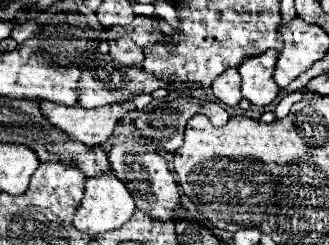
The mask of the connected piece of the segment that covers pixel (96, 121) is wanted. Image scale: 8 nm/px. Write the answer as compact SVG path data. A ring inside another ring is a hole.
M54 102L40 104L42 112L46 112L46 118L62 128L68 136L74 136L76 140L82 140L84 144L98 144L102 146L108 142L110 136L114 136L116 124L132 110L136 110L134 102L126 104L110 104L100 108L82 108L82 106L62 106Z

